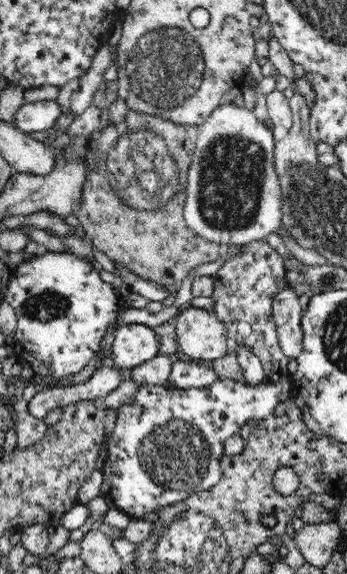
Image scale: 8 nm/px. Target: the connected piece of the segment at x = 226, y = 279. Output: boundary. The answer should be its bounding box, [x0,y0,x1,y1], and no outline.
[212,240,289,384]

